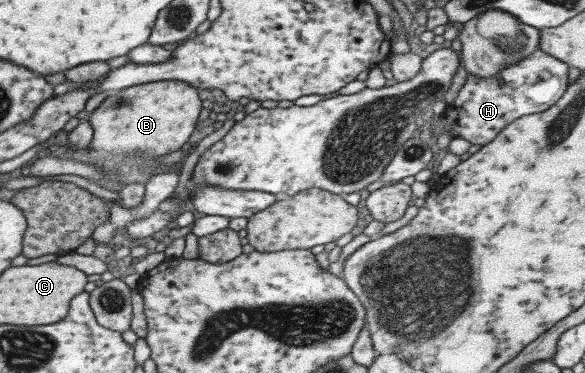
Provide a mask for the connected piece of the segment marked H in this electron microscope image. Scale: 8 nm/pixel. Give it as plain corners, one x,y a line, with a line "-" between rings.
539,48
519,62
507,64
495,77
466,75
456,99
446,104
440,115
430,114
432,133
449,132
453,138
464,138
470,144
487,144
493,137
520,116
546,111
565,92
568,65

